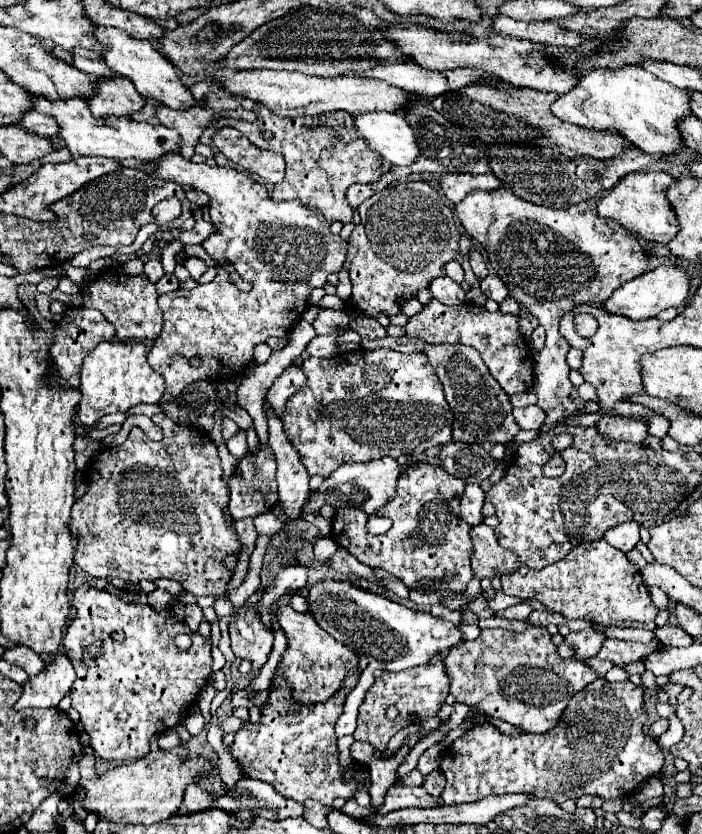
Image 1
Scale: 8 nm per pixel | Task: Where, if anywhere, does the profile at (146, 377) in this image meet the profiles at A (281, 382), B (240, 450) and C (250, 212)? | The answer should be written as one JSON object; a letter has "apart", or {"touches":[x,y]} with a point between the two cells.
{"A":"apart","B":"apart","C":{"touches":[157,371]}}

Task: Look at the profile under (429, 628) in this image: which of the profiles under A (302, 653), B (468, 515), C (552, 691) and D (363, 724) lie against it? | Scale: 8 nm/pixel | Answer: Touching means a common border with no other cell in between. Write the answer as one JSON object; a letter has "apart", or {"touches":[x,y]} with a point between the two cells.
{"A":{"touches":[331,634]},"B":"apart","C":{"touches":[455,644]},"D":{"touches":[412,666]}}

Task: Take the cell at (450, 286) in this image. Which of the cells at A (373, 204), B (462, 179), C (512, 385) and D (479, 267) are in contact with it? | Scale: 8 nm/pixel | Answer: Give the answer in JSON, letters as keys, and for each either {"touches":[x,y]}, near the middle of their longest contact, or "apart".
{"A":{"touches":[435,278]},"B":"apart","C":{"touches":[447,304]},"D":"apart"}

